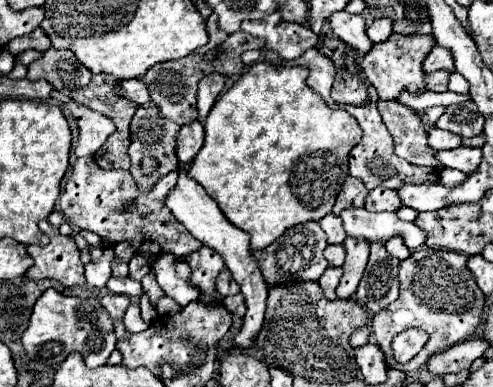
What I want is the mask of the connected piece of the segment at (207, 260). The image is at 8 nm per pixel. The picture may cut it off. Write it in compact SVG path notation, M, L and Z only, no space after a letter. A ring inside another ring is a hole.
M202 246L200 250L188 254L184 260L188 262L188 266L192 270L192 274L190 274L192 286L196 286L202 296L214 298L216 296L216 278L220 274L220 270L224 268L222 256L216 250Z

